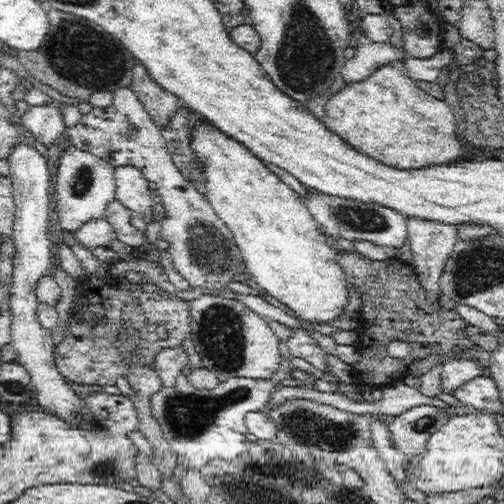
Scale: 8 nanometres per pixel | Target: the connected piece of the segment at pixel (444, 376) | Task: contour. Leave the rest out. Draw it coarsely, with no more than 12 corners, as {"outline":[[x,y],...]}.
{"outline":[[478,361],[443,363],[442,391],[453,395],[465,382],[486,374]]}

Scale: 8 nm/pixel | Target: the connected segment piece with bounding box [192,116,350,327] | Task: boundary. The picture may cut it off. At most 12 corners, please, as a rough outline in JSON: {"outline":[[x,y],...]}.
{"outline":[[205,117],[206,197],[247,272],[311,327],[346,275],[292,188]]}

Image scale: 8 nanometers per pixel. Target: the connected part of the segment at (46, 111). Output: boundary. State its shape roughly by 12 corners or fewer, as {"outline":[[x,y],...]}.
{"outline":[[30,106],[20,123],[48,147],[64,132],[64,107]]}

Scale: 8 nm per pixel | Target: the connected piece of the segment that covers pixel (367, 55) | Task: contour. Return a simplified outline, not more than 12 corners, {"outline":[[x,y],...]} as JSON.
{"outline":[[390,42],[358,46],[341,77],[362,82],[378,67],[397,65],[404,50]]}

